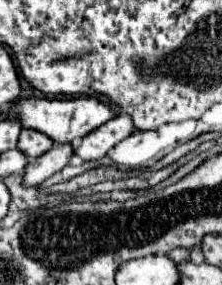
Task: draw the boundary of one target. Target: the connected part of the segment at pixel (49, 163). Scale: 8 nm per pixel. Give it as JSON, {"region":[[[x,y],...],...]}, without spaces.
{"region":[[[59,145],[59,147],[53,147],[49,153],[29,161],[23,173],[23,185],[25,187],[41,185],[53,173],[61,171],[69,163],[71,155],[73,155],[73,145]]]}

